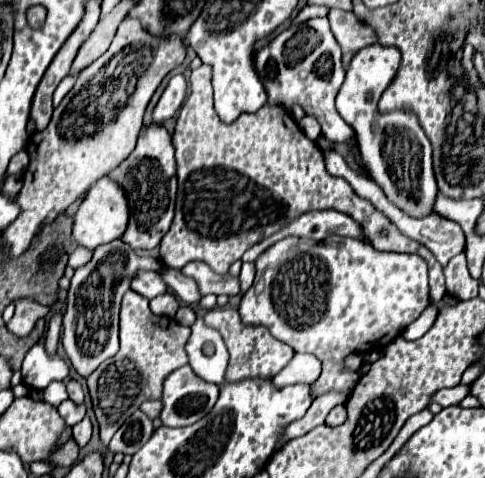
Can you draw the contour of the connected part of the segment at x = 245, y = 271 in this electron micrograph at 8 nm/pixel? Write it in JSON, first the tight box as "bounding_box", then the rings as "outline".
{"bounding_box":[238,263,254,293],"outline":[[[242,263],[242,271],[238,279],[240,279],[240,293],[244,293],[254,281],[254,263]]]}

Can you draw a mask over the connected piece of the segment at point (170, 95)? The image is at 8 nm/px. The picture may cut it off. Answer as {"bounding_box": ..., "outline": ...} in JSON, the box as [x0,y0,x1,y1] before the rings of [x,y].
{"bounding_box":[152,75,188,123],"outline":[[[174,75],[170,79],[170,83],[166,85],[160,101],[156,103],[152,119],[156,123],[164,123],[166,119],[170,119],[182,107],[184,99],[186,99],[186,93],[188,93],[188,81],[186,81],[186,77],[184,75]]]}

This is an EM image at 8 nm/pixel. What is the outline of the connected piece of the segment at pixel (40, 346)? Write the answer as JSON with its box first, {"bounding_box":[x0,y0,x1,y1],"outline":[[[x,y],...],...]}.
{"bounding_box":[22,343,70,389],"outline":[[[36,343],[24,357],[22,363],[22,381],[32,389],[44,389],[50,381],[64,381],[70,367],[68,363],[56,355],[48,357],[44,351],[44,343]]]}

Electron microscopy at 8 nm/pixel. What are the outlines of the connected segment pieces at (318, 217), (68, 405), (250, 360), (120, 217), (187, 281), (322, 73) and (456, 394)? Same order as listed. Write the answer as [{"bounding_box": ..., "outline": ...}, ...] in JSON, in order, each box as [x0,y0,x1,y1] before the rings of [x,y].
[{"bounding_box":[242,209,364,261],"outline":[[[330,209],[328,211],[310,211],[310,213],[300,215],[294,223],[290,223],[282,231],[274,233],[272,237],[262,239],[254,247],[250,247],[242,255],[242,261],[256,261],[270,245],[274,245],[276,241],[290,237],[290,235],[306,237],[306,239],[314,239],[314,241],[322,241],[330,235],[346,235],[346,237],[354,237],[354,239],[364,239],[362,227],[358,227],[358,223],[354,223],[354,219],[350,219],[350,215],[330,211]]]},{"bounding_box":[58,399,86,427],"outline":[[[66,399],[58,405],[58,413],[62,415],[62,419],[66,421],[68,427],[74,427],[86,415],[86,407],[84,407],[84,403],[76,405],[72,399]]]},{"bounding_box":[205,306,294,381],"outline":[[[230,306],[218,307],[205,314],[205,324],[216,329],[230,351],[230,365],[226,369],[226,381],[242,381],[242,379],[272,379],[276,377],[294,357],[294,349],[280,339],[274,339],[264,327],[242,325],[237,309]]]},{"bounding_box":[72,177,128,249],"outline":[[[102,177],[94,183],[94,187],[90,187],[90,191],[86,193],[84,201],[80,203],[74,215],[72,239],[86,249],[96,249],[98,245],[122,237],[122,233],[126,231],[126,223],[128,223],[128,203],[124,191],[118,187],[118,183],[112,183],[108,177]]]},{"bounding_box":[160,267,200,305],"outline":[[[164,267],[164,269],[160,271],[160,277],[162,277],[162,281],[164,281],[186,305],[194,305],[194,303],[200,301],[200,293],[198,293],[198,287],[196,287],[194,279],[184,277],[178,269]]]},{"bounding_box":[254,17,354,143],"outline":[[[314,17],[298,27],[290,27],[276,35],[270,43],[254,53],[254,67],[268,93],[268,103],[280,107],[300,105],[306,115],[318,115],[322,135],[333,143],[346,143],[354,129],[338,115],[334,97],[344,81],[344,67],[340,61],[340,45],[336,43],[326,17]]]},{"bounding_box":[432,385,468,407],"outline":[[[458,385],[458,387],[450,387],[450,389],[442,389],[440,393],[434,393],[432,395],[432,401],[436,401],[438,405],[442,407],[448,407],[448,405],[458,405],[462,397],[468,395],[468,387],[464,385]]]}]

